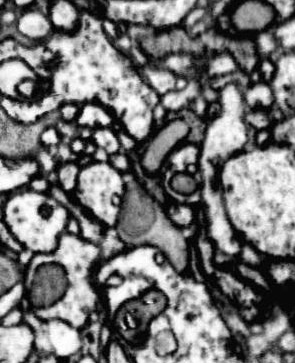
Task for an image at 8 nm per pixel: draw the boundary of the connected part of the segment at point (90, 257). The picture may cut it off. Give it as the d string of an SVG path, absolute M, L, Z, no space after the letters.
M63 232L63 234L61 234L61 238L59 238L59 246L57 246L55 252L51 252L51 254L35 254L33 260L29 262L29 266L27 266L25 271L23 280L25 288L31 288L34 281L34 275L37 271L37 266L41 266L41 264L49 264L49 262L61 264L61 266L65 268L65 272L67 272L67 280L69 280L63 298L57 300L57 302L51 304L51 306L37 308L35 314L37 314L39 318L43 318L43 320L53 320L53 318L65 320L65 322L69 322L73 328L79 328L79 330L81 330L81 328L87 324L89 314L97 308L97 304L99 304L99 300L101 300L101 298L99 298L99 292L97 292L97 286L93 284L93 270L95 270L99 258L101 258L101 248L99 248L97 244L93 244L93 242L89 242L89 240L81 238L81 236L69 234L69 232Z

